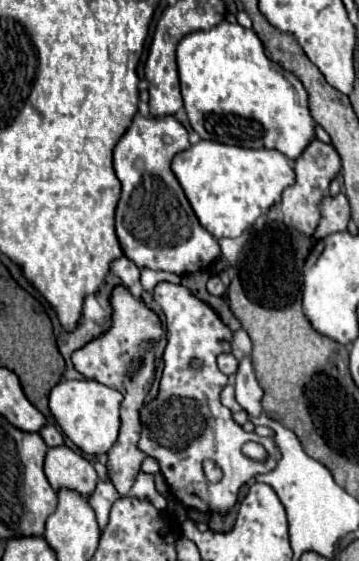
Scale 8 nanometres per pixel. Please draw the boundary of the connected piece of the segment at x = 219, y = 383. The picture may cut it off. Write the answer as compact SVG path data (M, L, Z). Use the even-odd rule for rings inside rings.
M166 281L154 287L154 301L164 311L168 343L162 357L164 369L158 395L140 409L142 433L138 449L158 461L168 489L182 505L224 517L236 505L240 487L258 473L274 471L280 461L280 453L272 437L246 433L232 419L232 411L220 403L220 393L226 387L228 377L218 369L216 357L220 353L230 353L232 331L220 321L216 311L196 299L184 285ZM192 359L202 361L200 367L194 369L190 365ZM248 441L262 443L270 453L270 459L254 461L244 457L240 449ZM208 459L214 461L224 473L218 483L210 483L204 477L202 463Z

